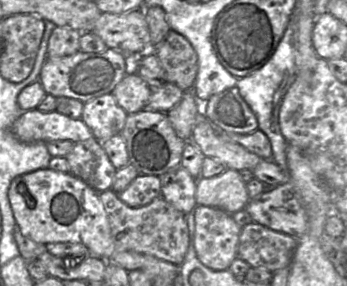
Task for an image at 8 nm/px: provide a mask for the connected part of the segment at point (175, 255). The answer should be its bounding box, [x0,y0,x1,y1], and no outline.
[99,189,189,266]

